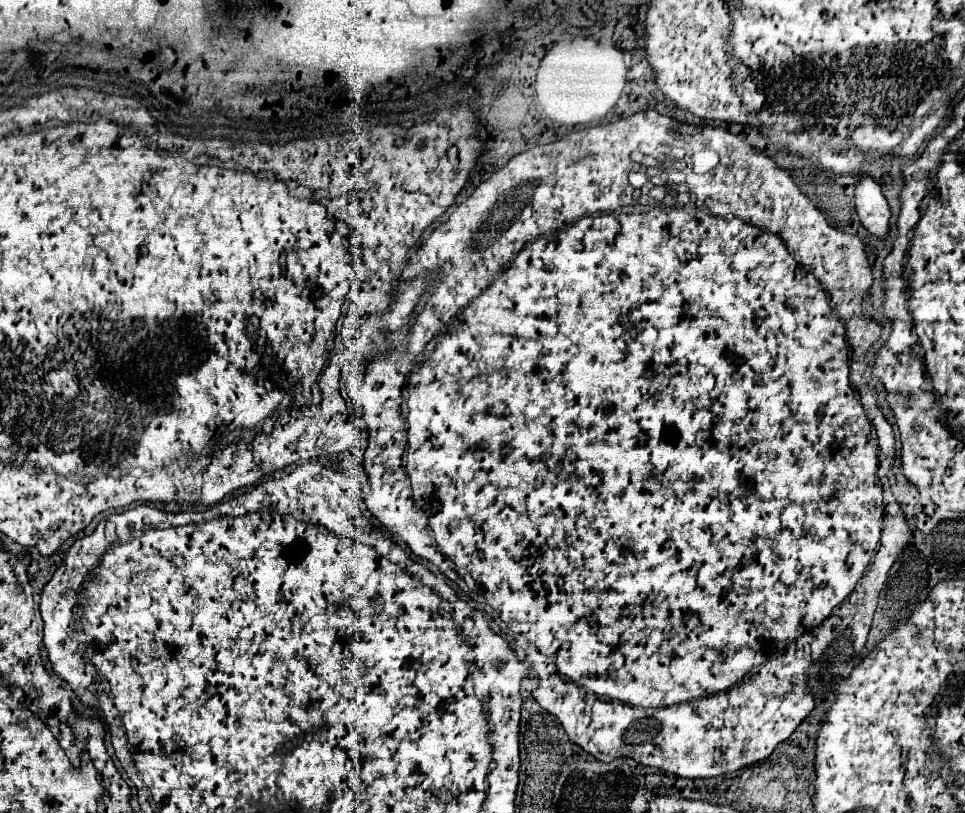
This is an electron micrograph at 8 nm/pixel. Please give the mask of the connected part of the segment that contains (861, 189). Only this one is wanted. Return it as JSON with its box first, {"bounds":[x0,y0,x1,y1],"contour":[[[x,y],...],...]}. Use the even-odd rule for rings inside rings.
{"bounds":[855,177,891,239],"contour":[[[861,177],[855,189],[855,209],[859,215],[859,221],[863,227],[873,233],[879,239],[889,237],[889,219],[891,209],[887,205],[887,199],[881,193],[881,187],[871,177]]]}

